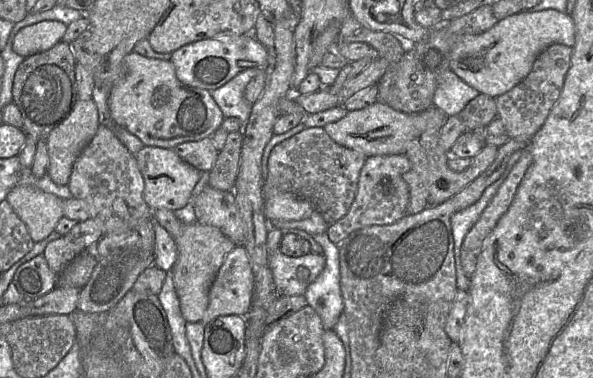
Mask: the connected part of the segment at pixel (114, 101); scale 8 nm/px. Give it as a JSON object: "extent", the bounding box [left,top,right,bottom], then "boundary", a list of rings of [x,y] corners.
{"extent":[107,51,225,149],"boundary":[[[135,51],[124,57],[123,77],[110,86],[107,104],[111,124],[125,128],[146,146],[165,149],[173,149],[184,142],[211,137],[225,118],[209,90],[182,83],[177,78],[175,67],[170,61],[147,58]]]}

